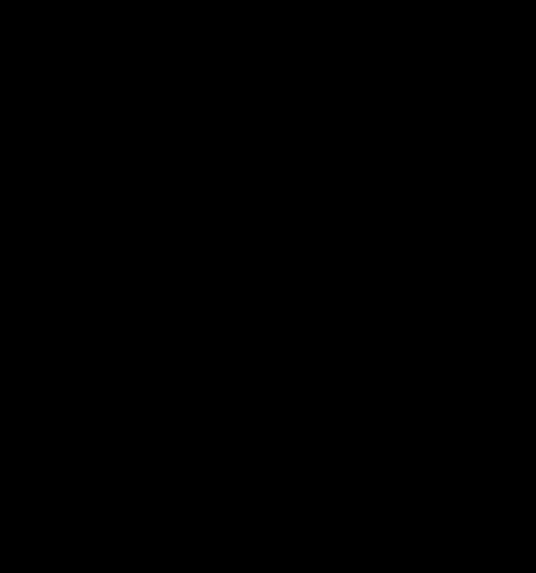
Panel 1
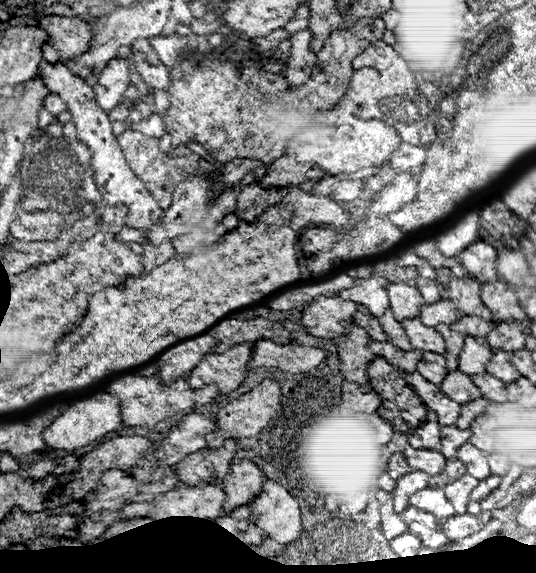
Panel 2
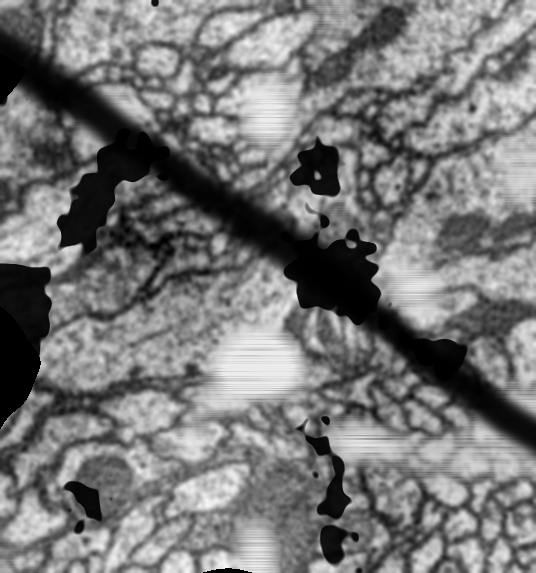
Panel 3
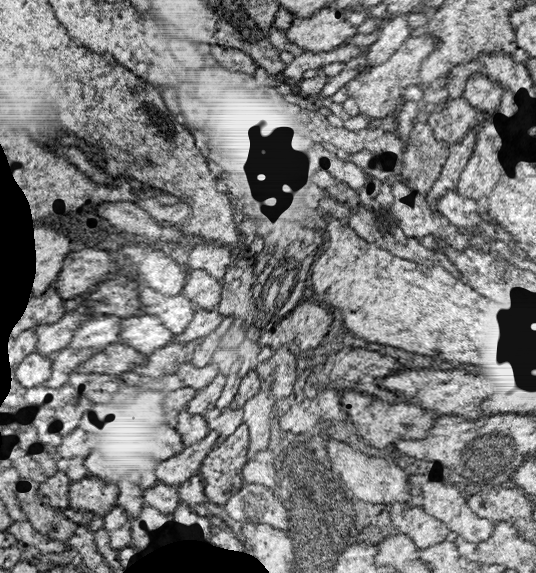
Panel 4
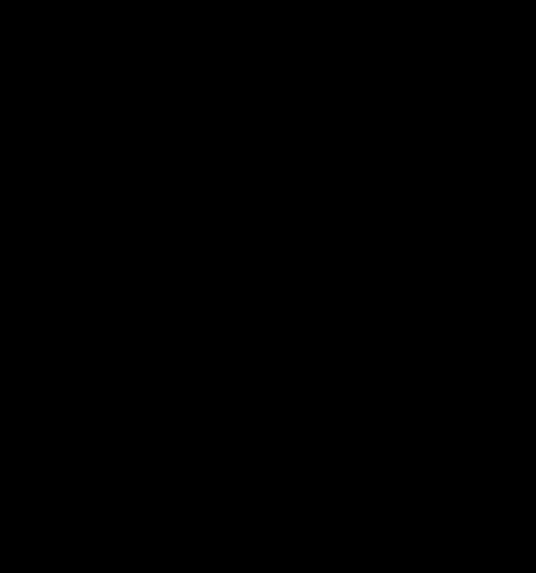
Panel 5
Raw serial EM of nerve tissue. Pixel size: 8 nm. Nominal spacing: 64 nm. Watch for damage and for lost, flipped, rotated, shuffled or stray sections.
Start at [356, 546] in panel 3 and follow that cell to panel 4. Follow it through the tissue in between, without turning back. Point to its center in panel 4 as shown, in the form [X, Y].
[258, 504]

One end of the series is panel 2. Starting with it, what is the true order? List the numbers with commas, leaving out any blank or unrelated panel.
2, 4, 3

